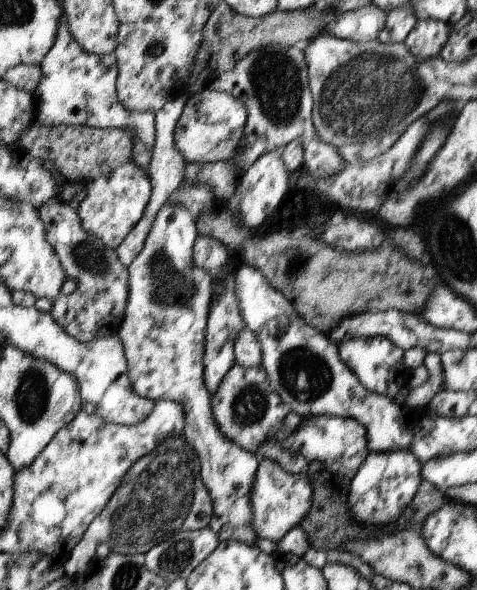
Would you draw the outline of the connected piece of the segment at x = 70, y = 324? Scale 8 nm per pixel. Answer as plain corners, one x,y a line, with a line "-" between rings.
60,197
50,201
47,205
37,208
37,210
44,222
47,240
51,243
55,254
61,259
62,266
65,268
67,280
76,280
78,284
74,292
63,296
58,301
53,301
50,313
54,315
54,318
72,336
81,342
95,341
98,338
115,336
127,313
131,290
131,284
129,283
129,267
121,262
116,253
116,249
109,248
98,238
87,234
86,230
83,230
78,215
78,209
73,208
71,205
66,205
62,202

